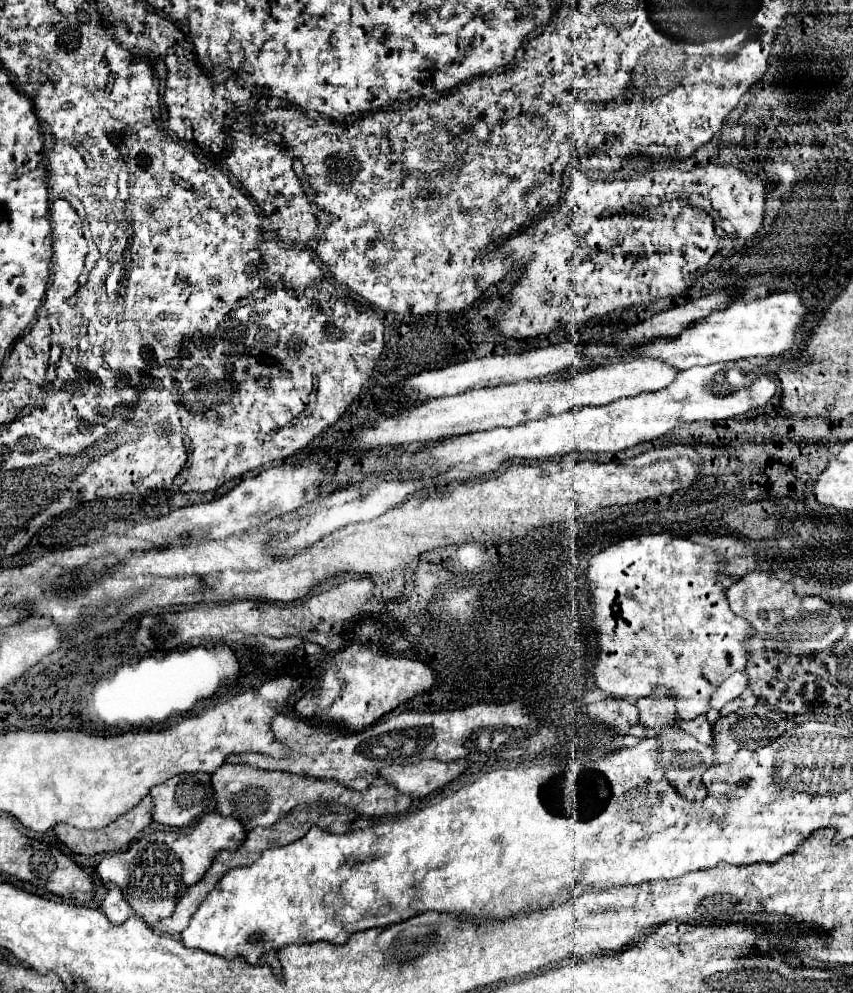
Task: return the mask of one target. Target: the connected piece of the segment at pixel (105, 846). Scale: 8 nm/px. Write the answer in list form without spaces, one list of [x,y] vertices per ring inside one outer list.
[[[145,796],[133,810],[119,816],[99,830],[77,830],[69,824],[57,824],[53,830],[57,838],[67,844],[75,854],[99,854],[113,852],[127,846],[137,834],[151,822],[151,796]]]

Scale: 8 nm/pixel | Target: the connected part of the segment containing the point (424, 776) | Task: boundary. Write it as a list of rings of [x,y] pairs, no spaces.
[[[423,760],[411,766],[389,766],[381,768],[379,776],[395,786],[399,792],[419,798],[427,796],[429,792],[449,784],[455,780],[461,772],[465,770],[463,760],[453,760],[453,762],[439,762],[439,760]]]

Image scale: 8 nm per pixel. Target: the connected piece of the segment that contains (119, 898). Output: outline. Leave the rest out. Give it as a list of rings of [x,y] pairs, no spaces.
[[[111,886],[101,902],[101,912],[113,922],[113,924],[119,924],[119,922],[125,922],[133,910],[131,906],[127,906],[127,900],[123,898],[121,890],[117,886]]]

